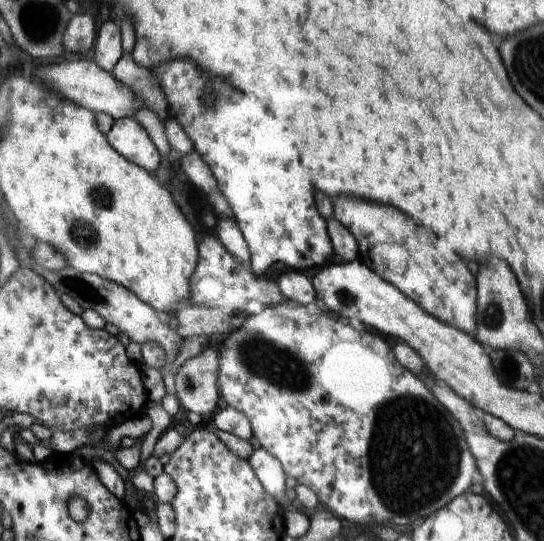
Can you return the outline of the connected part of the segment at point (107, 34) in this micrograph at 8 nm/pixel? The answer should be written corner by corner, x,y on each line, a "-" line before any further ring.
112,20
103,21
98,30
97,48
94,48
94,61
105,69
108,73
112,73
116,62
123,56
121,46
121,28
120,22
112,22

